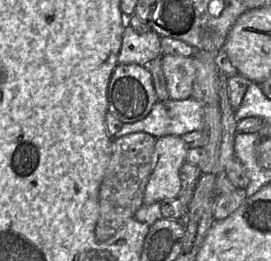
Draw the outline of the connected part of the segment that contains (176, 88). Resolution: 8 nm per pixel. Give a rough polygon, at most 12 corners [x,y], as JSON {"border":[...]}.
{"border":[[163,55],[170,99],[192,97],[194,56]]}

